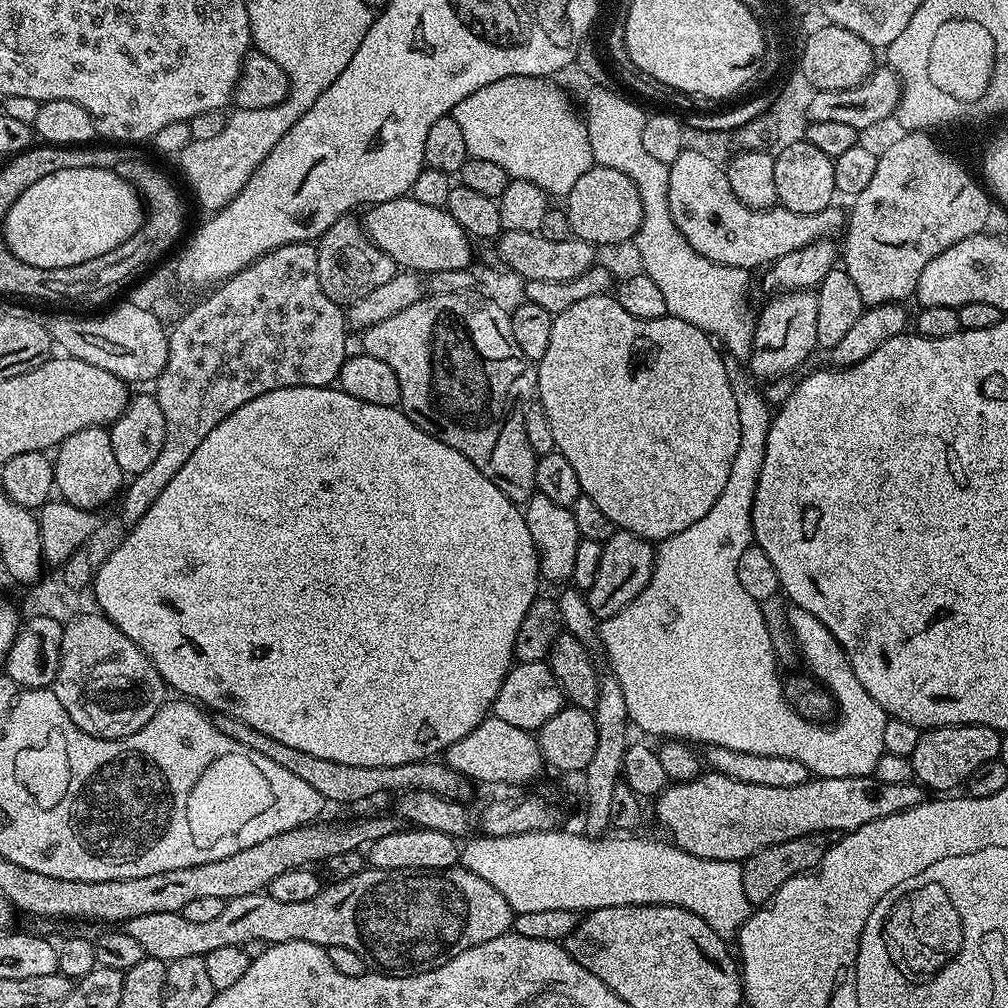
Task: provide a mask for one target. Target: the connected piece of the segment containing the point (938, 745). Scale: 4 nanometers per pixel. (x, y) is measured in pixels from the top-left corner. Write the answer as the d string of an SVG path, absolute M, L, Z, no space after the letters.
M947 724L945 728L921 731L918 746L914 746L914 754L910 757L912 775L925 789L933 788L936 794L959 789L956 787L967 782L970 774L974 774L982 762L990 762L999 757L1001 737L995 728L981 724Z

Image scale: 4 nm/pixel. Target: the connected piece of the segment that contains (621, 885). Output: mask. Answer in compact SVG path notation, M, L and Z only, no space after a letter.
M560 831L527 832L513 836L473 835L465 839L459 849L459 867L490 882L490 886L494 886L494 890L498 890L498 894L510 902L513 913L570 910L580 914L593 908L621 908L627 904L669 904L698 914L702 922L725 938L735 937L749 918L750 905L746 890L742 890L744 866L741 861L703 860L701 856L683 852L671 842L663 844L660 840L631 840L632 836L628 834L621 835L621 840L610 840L589 839L584 834L575 836L572 832Z

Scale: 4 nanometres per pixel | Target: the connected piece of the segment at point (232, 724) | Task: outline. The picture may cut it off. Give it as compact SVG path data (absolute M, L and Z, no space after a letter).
M224 712L215 713L211 717L211 722L222 734L226 734L226 738L234 738L234 742L242 742L242 746L258 750L258 754L270 758L270 762L278 762L278 766L290 770L290 774L302 778L302 782L308 783L313 790L318 790L318 794L322 794L322 798L329 805L356 804L359 800L368 800L371 796L378 795L379 792L392 792L391 794L429 792L446 800L471 801L473 781L467 780L443 762L432 764L436 762L419 760L402 766L346 766L346 762L330 762L326 758L317 758L314 754L305 754L303 750L294 750L283 742L277 742L275 738L266 738L266 734L258 734L254 726Z

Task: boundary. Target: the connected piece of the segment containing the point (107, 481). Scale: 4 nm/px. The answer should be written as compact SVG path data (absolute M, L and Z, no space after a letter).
M107 427L87 428L78 430L78 434L70 434L70 438L63 440L55 449L52 473L59 499L79 508L103 509L103 504L121 495L126 484L126 473L114 458L114 446L110 446Z

